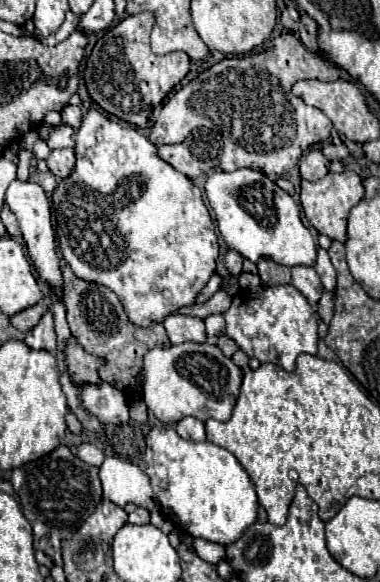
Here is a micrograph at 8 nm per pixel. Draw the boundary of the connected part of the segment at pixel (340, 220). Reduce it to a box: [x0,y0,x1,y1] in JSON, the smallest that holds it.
[300,172,364,240]

